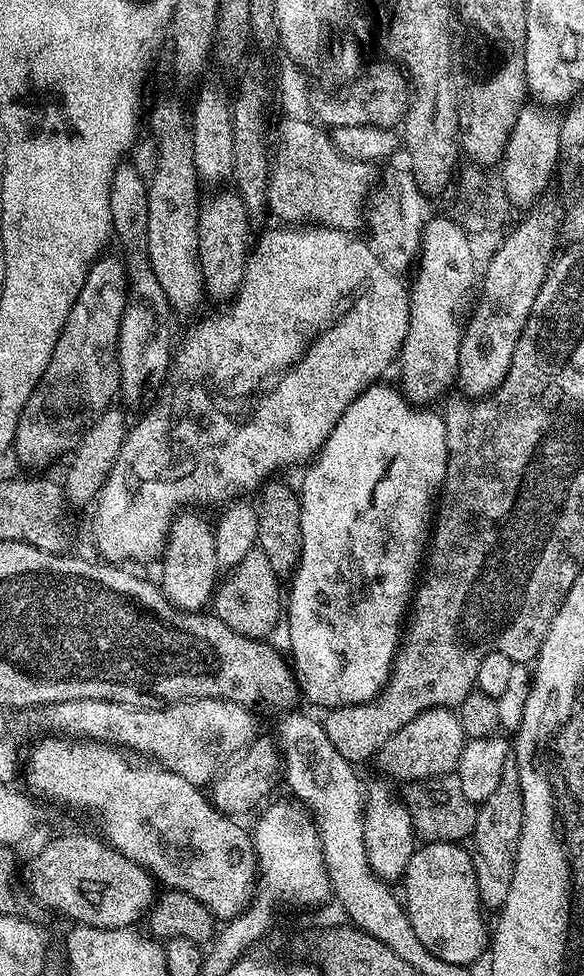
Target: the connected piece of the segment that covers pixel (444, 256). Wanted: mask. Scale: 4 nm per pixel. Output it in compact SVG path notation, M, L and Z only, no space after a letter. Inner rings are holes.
M426 222L422 229L419 255L416 260L414 282L408 290L408 305L410 318L408 319L406 341L403 342L400 355L400 370L398 382L402 394L411 404L428 406L436 398L442 398L453 379L453 372L458 363L464 321L471 313L474 304L476 273L478 264L474 262L475 249L467 245L463 233L455 231L453 227L441 223Z

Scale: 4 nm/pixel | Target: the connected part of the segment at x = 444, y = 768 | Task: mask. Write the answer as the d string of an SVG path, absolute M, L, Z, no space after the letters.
M431 708L402 726L398 734L394 734L380 747L378 761L380 760L381 770L385 772L381 773L393 781L404 780L403 782L434 780L437 776L447 776L455 773L456 763L465 743L466 737L459 715L451 708Z

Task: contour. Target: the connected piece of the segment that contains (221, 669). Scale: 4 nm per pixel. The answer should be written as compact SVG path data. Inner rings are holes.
M204 612L200 620L204 620L204 636L216 644L216 652L212 652L216 668L208 672L208 684L204 684L204 700L232 701L247 708L260 701L270 706L282 706L280 708L291 705L289 703L294 694L297 695L298 685L292 679L292 670L287 661L276 657L274 644L239 635L210 612Z

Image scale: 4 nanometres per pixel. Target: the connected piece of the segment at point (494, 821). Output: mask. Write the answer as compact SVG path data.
M515 771L505 772L494 794L479 805L476 813L476 830L470 837L472 865L476 871L476 885L481 905L485 909L498 910L506 902L510 882L514 878L514 862L518 850L518 838L522 834L522 790Z

